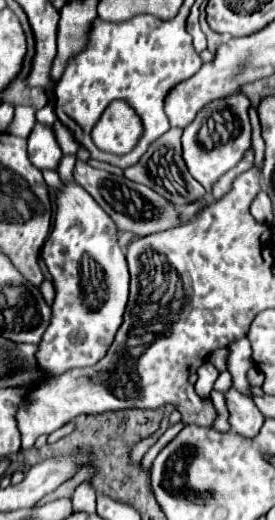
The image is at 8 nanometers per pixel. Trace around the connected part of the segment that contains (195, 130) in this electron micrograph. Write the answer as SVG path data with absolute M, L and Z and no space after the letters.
M235 92L233 96L209 102L183 130L183 160L191 176L207 190L207 194L211 192L211 184L229 168L233 168L241 160L243 152L251 146L249 106L251 100L243 92Z

